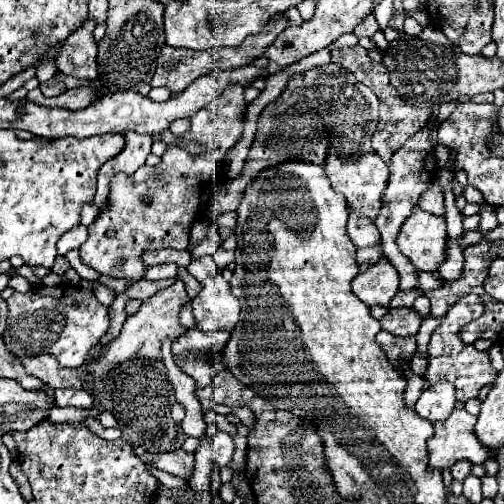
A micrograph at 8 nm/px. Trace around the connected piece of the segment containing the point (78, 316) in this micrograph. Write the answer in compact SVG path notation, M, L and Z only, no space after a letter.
M38 285L28 293L14 293L8 301L8 327L4 331L6 349L14 355L50 353L62 367L80 367L86 363L90 349L110 329L110 313L92 297L90 289L72 285L46 287Z

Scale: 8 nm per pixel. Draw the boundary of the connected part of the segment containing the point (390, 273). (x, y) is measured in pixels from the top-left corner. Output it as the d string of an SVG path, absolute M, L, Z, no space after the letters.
M378 261L370 269L358 273L352 281L352 293L368 307L388 307L398 291L398 273L390 261Z

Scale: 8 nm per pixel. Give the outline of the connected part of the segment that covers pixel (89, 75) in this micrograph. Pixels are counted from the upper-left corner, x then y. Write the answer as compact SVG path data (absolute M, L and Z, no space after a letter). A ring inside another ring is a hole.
M88 19L76 33L72 33L72 37L68 37L68 41L64 43L64 49L60 51L58 59L56 59L56 67L66 73L72 75L76 79L88 79L88 81L96 81L98 73L96 73L96 41L92 39L92 31L94 31L96 23L92 19Z

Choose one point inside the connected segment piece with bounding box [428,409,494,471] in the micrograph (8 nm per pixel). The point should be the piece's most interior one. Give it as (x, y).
(453, 440)

